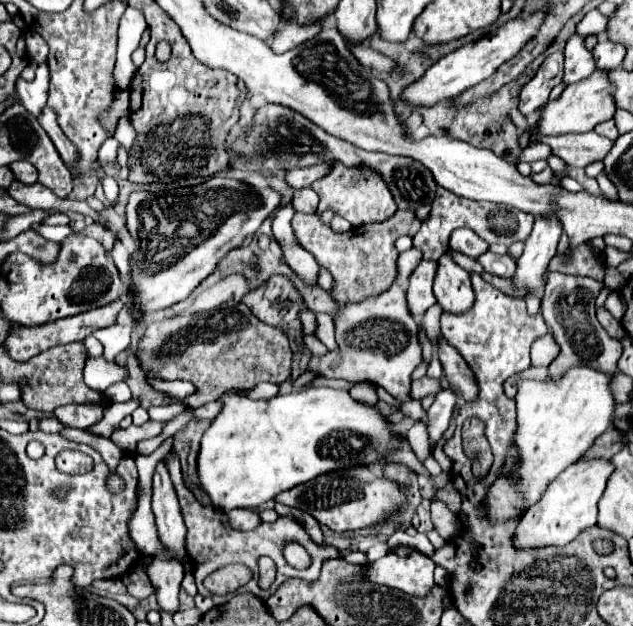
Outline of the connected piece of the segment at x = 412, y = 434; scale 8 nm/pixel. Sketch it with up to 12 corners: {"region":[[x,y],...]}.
{"region":[[416,422],[406,434],[418,459],[429,454],[426,425]]}

